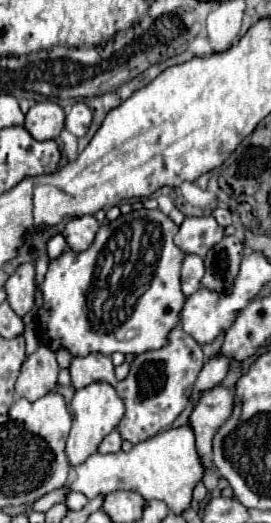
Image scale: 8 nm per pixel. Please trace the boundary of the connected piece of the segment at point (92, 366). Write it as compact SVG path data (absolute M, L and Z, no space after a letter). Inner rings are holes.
M89 354L85 358L73 358L71 362L71 380L77 390L89 386L91 382L107 382L111 386L117 384L115 366L111 364L109 356L103 354Z

